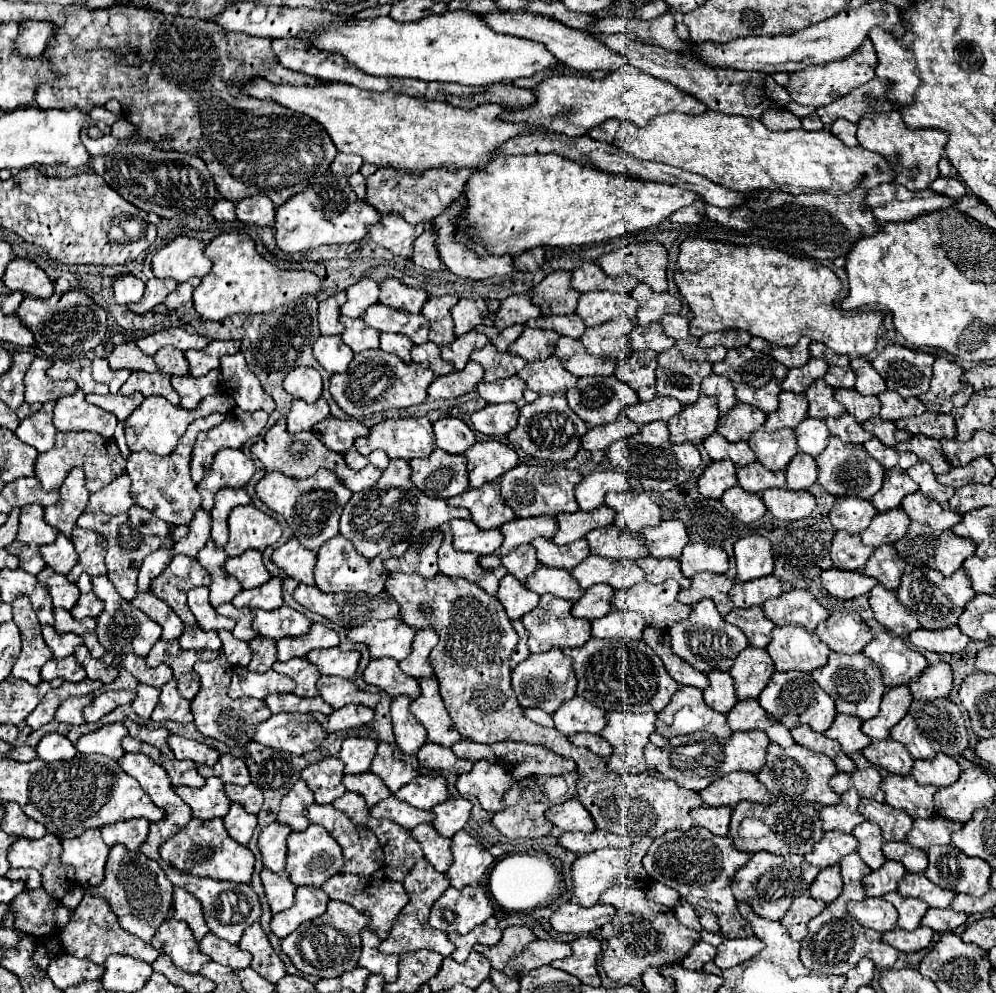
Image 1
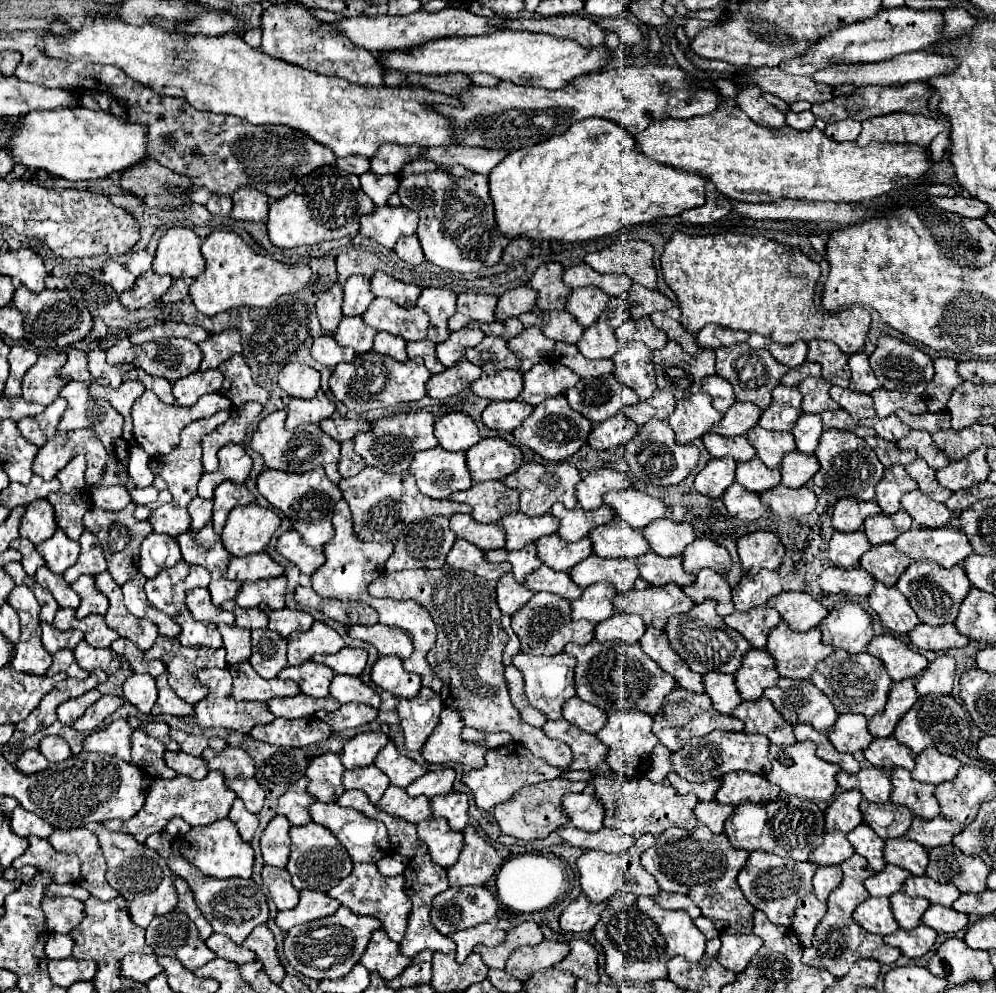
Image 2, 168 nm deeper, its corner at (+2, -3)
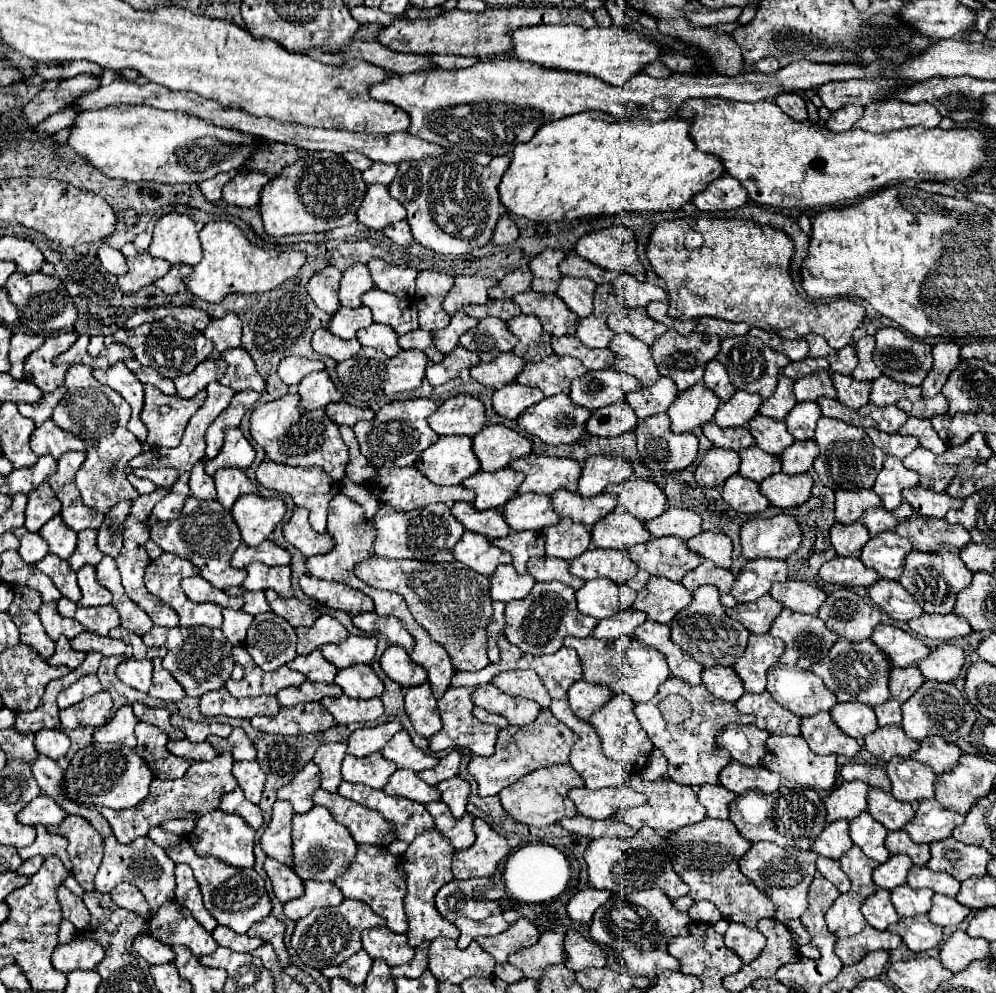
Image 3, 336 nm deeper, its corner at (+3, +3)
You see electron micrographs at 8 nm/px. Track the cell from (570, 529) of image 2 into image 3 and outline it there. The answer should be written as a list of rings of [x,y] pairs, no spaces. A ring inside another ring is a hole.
[[[556,490],[552,496],[552,506],[560,518],[572,518],[574,522],[580,522],[584,526],[594,526],[598,520],[602,520],[614,506],[616,496],[602,492],[594,498],[580,498],[580,494],[568,492],[568,490]]]

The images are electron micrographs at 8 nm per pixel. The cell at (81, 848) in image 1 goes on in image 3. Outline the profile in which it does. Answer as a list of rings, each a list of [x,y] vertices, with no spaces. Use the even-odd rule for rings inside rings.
[[[66,816],[58,826],[50,826],[48,830],[66,836],[74,878],[84,890],[94,890],[94,876],[102,862],[100,834],[82,816]]]

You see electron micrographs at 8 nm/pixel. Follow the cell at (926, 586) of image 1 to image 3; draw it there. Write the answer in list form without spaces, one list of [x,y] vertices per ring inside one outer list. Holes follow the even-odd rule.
[[[912,550],[906,558],[904,572],[898,580],[908,594],[914,596],[914,600],[922,606],[924,612],[930,614],[948,614],[956,606],[956,596],[960,590],[964,590],[972,582],[972,572],[964,566],[964,562],[958,556],[958,550],[940,550],[938,552],[918,552]]]

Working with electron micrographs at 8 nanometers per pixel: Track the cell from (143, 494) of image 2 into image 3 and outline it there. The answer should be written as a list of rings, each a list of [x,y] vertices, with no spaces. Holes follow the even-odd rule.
[[[84,364],[70,366],[70,370],[66,372],[66,394],[60,400],[60,406],[56,406],[52,420],[60,428],[80,438],[98,440],[98,448],[88,452],[88,456],[94,456],[94,458],[86,458],[86,462],[80,466],[76,474],[76,486],[86,506],[104,514],[116,502],[134,500],[140,496],[138,490],[128,482],[124,472],[128,468],[128,462],[140,454],[138,438],[126,428],[126,422],[130,420],[130,406],[110,386],[100,384],[92,376],[90,366],[84,366]]]

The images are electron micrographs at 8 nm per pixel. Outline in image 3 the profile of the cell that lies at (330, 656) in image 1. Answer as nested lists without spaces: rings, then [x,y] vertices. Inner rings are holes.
[[[348,636],[346,642],[340,644],[324,644],[318,648],[328,662],[336,668],[348,668],[356,664],[370,664],[376,654],[376,638],[372,636]]]

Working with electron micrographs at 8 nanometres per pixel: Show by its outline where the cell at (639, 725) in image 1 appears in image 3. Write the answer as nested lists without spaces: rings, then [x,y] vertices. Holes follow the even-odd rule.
[[[616,694],[610,698],[610,702],[604,708],[600,708],[596,714],[592,714],[590,724],[600,734],[604,754],[610,760],[618,762],[620,766],[624,766],[628,770],[628,774],[640,774],[644,770],[654,746],[652,746],[652,740],[648,738],[648,734],[642,730],[638,718],[632,714],[632,710],[634,710],[634,702],[626,694]]]

